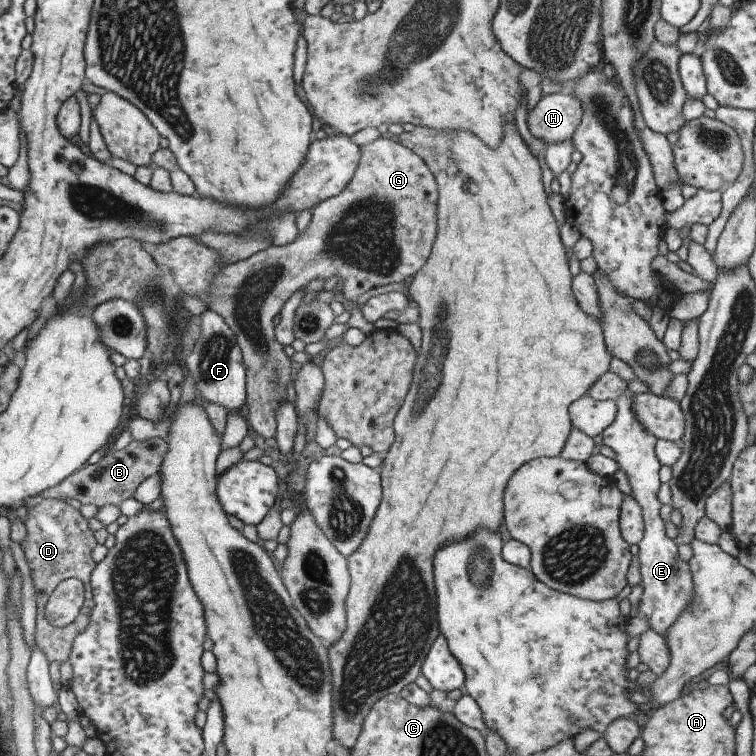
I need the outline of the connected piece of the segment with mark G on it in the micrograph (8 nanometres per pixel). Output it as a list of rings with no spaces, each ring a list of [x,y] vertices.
[[[386,136],[385,138],[378,137],[372,142],[368,142],[360,147],[360,153],[357,166],[355,167],[351,180],[341,189],[339,194],[329,197],[320,203],[317,203],[311,210],[311,219],[307,229],[304,232],[298,232],[297,238],[292,243],[286,245],[269,245],[266,249],[257,251],[255,254],[248,256],[246,259],[235,261],[223,267],[215,277],[212,278],[212,286],[210,287],[210,299],[208,300],[209,310],[217,313],[224,320],[224,323],[229,326],[235,335],[235,340],[239,345],[242,361],[245,367],[245,390],[246,401],[244,402],[244,413],[249,430],[254,430],[254,433],[262,438],[274,438],[276,435],[276,422],[274,417],[275,409],[279,403],[285,401],[285,387],[292,383],[290,372],[290,360],[283,353],[282,346],[276,341],[276,334],[274,333],[274,326],[271,325],[273,316],[280,312],[283,303],[299,288],[311,282],[314,278],[324,278],[329,276],[336,276],[338,278],[333,295],[339,297],[344,304],[350,304],[355,301],[355,298],[361,296],[363,292],[371,290],[376,286],[385,286],[385,284],[393,284],[393,282],[405,282],[410,279],[422,266],[425,264],[427,257],[430,255],[430,250],[433,241],[436,239],[436,232],[438,229],[438,222],[436,217],[436,204],[438,197],[437,184],[434,181],[431,171],[427,165],[408,148],[401,146],[394,137]]]

